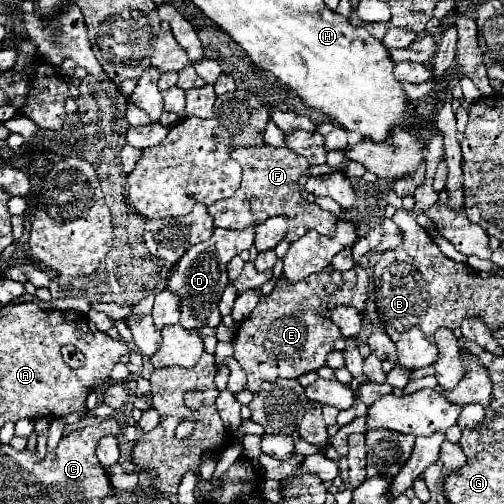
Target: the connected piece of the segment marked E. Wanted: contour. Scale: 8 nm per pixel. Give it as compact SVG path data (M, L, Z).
M334 266L318 274L310 274L304 280L288 282L278 278L274 290L260 298L254 312L236 330L234 358L246 372L246 390L258 392L260 384L276 378L298 378L310 370L318 370L326 364L326 354L332 352L336 338L340 338L338 326L318 314L320 300L342 286L342 272Z

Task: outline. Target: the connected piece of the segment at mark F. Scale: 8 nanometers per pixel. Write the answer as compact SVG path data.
M274 146L236 148L232 152L232 158L238 160L244 168L242 186L236 190L232 198L218 200L208 208L210 214L216 216L216 226L228 228L228 230L244 230L254 222L264 222L270 216L284 214L290 218L290 232L286 236L290 242L298 240L308 230L316 230L318 234L324 234L324 236L334 236L336 216L332 212L322 210L314 202L308 202L300 194L298 180L304 174L304 170L310 166L306 158L298 156L296 152L280 152L280 148L274 148Z

